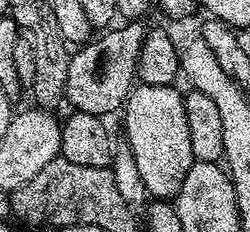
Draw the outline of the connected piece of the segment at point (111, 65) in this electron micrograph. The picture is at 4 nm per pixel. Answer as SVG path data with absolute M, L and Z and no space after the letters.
M125 21L120 25L122 27L114 26L112 29L98 34L90 39L88 43L78 46L70 54L63 99L66 104L70 103L70 108L73 111L109 117L112 111L120 112L124 108L125 100L128 99L137 79L137 51L141 48L141 40L145 38L147 27L141 21Z

